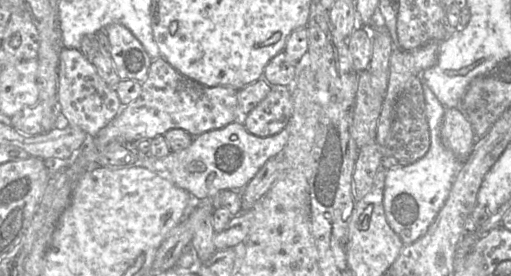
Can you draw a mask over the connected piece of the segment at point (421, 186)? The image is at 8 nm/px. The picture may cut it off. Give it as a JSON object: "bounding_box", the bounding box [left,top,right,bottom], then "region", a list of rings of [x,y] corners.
{"bounding_box":[383,75,462,245],"region":[[[420,75],[426,106],[426,117],[430,133],[430,147],[416,162],[386,170],[383,205],[386,220],[404,245],[411,244],[423,236],[446,202],[462,162],[447,149],[441,140],[441,125],[445,108]]]}

